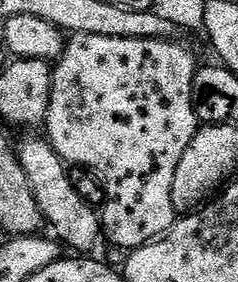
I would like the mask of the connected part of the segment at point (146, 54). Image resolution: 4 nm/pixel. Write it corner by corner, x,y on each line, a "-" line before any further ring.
97,34
72,35
66,41
63,55
59,57
51,73
51,101
45,121
46,139
51,141
53,150
63,163
68,166
76,164
79,168
88,168
91,172
99,172
103,184
107,187
107,205
101,208
101,228
107,236
119,248
134,250
150,244
166,236
169,229
175,224
177,213
173,206
173,174
177,165
181,163
181,157
185,150
189,150
189,142
193,142
195,133
201,127
201,121
193,106
193,78
197,71
195,56
183,44
175,44
174,39
169,40
134,40
133,38
105,38

